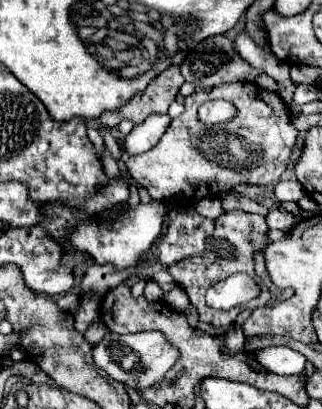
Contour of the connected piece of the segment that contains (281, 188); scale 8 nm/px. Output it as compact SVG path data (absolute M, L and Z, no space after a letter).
M287 180L287 182L279 182L277 186L275 186L275 196L279 198L279 202L287 202L287 200L293 200L293 202L297 202L299 198L303 198L305 196L305 192L303 192L303 186L297 182L297 180Z

